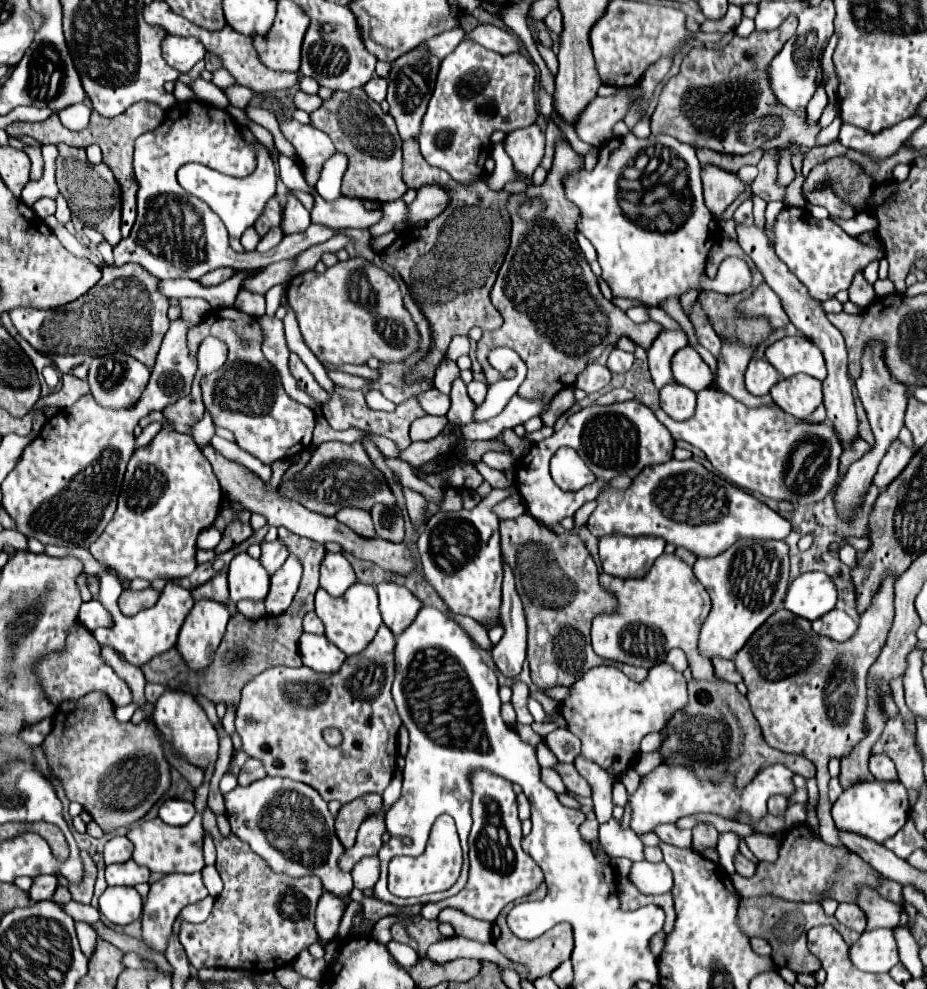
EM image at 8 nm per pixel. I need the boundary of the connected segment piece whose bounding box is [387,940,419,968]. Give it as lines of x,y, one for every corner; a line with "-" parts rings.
389,942
387,944
387,948
389,948
389,952
391,952
391,956
401,964
401,966
405,966
405,968
409,968
409,966
413,966
415,962
417,962
417,952
411,948
411,946
407,946
407,944
401,944
401,942

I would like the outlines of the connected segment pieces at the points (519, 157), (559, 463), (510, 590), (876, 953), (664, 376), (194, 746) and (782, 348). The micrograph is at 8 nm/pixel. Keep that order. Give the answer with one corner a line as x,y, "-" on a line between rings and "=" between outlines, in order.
535,124
521,130
513,130
505,138
505,152
513,160
517,174
523,178
531,178
535,168
543,160
545,134
=
559,448
555,452
551,458
551,476
563,491
579,490
596,479
585,460
581,460
573,448
=
505,566
505,578
503,578
503,602
499,620
505,628
505,634
499,644
495,644
491,656
497,664
497,668
507,676
515,678
519,676
523,662
525,662
525,640
527,640
527,626
525,626
525,614
521,606
521,598
515,590
513,574
509,566
=
865,930
849,950
851,962
863,972
889,972
899,962
893,930
=
661,330
655,338
653,346
647,350
649,356
649,372
657,388
673,382
671,374
671,358
677,350
687,346
687,334
683,330
=
181,690
163,692
159,696
159,700
155,702
153,722
157,724
157,728
165,736
165,740
171,742
179,754
185,754
191,764
205,768
211,760
217,758
217,748
219,748
217,732
215,732
213,724
209,722
203,706
197,702
197,698
193,694
181,692
=
789,336
777,340
765,350
765,358
783,378
789,378
799,372
809,374
817,380
823,380
827,376
821,350
805,336

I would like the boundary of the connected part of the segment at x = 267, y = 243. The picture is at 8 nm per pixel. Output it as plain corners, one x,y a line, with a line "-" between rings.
279,226
271,228
271,230
261,238
261,242
259,242
259,246
257,246
257,252
269,252
271,248
275,248
275,246
281,242
281,238
283,238
281,228
279,228

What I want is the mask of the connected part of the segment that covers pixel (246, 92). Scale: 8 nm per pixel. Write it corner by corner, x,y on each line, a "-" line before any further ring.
229,86
225,90
225,96
229,98
229,102
237,108
245,108
253,98
255,98
255,92
251,88
245,88
245,86

